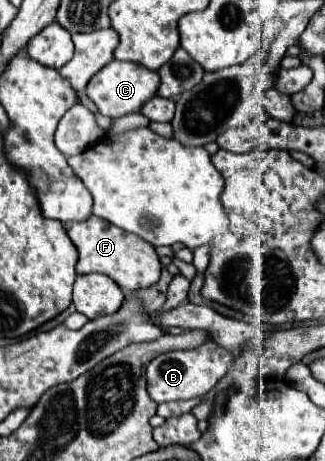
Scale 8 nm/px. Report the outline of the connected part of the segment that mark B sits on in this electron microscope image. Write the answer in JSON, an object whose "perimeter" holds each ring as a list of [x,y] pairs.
{"perimeter":[[[206,340],[204,344],[190,348],[190,350],[164,352],[148,364],[148,370],[146,370],[148,394],[158,404],[206,396],[218,384],[218,380],[228,372],[228,366],[232,360],[234,360],[234,354],[230,350],[218,346],[214,340]]]}

